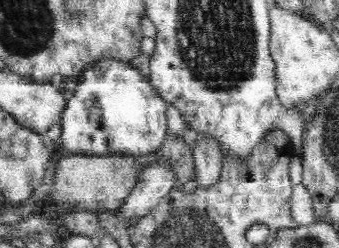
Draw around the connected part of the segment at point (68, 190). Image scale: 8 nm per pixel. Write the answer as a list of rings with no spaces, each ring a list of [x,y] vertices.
[[[63,156],[57,166],[55,192],[51,196],[53,204],[59,208],[85,209],[97,214],[115,212],[135,188],[141,169],[142,166],[133,156]]]

